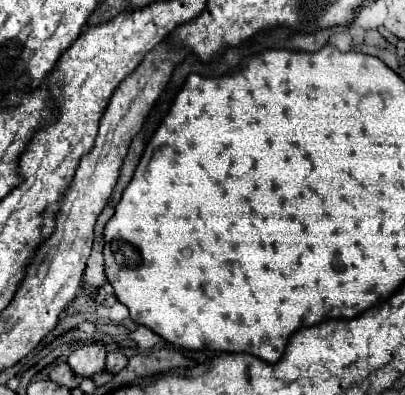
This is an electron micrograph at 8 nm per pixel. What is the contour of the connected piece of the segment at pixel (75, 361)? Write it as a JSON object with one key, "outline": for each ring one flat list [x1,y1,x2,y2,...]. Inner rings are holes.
{"outline":[[100,340,92,344,84,344,68,356,68,364,72,366,72,370,84,378,90,378,96,372,102,372,104,360,106,360,106,348]]}

